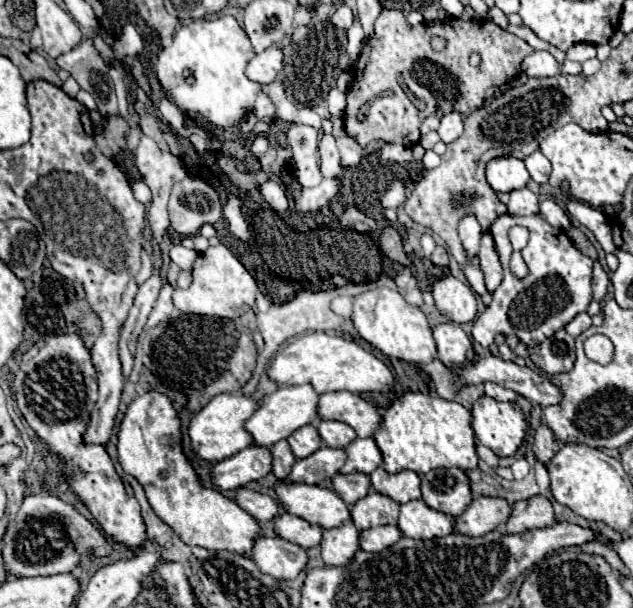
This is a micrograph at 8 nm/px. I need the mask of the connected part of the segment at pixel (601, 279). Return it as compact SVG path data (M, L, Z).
M594 260L594 276L592 276L592 290L594 290L594 300L602 302L602 298L606 296L610 278L606 274L606 270L602 268L602 264L598 260Z

